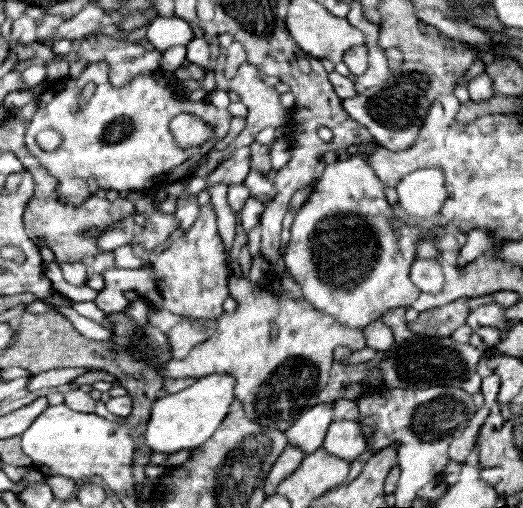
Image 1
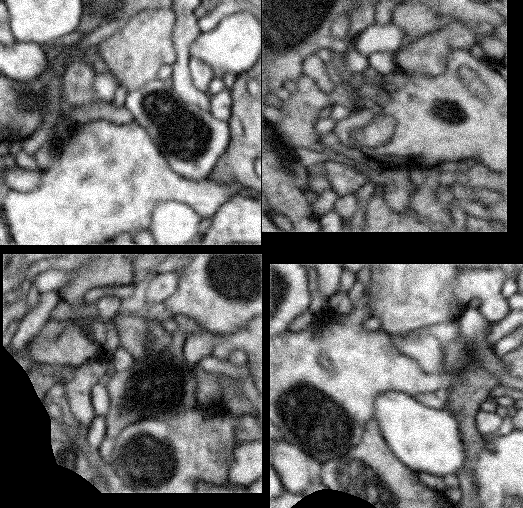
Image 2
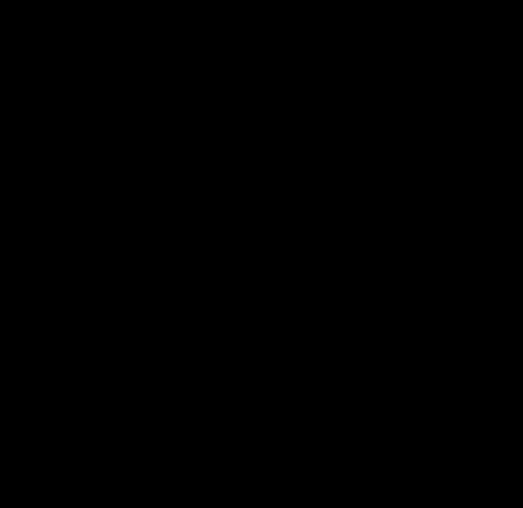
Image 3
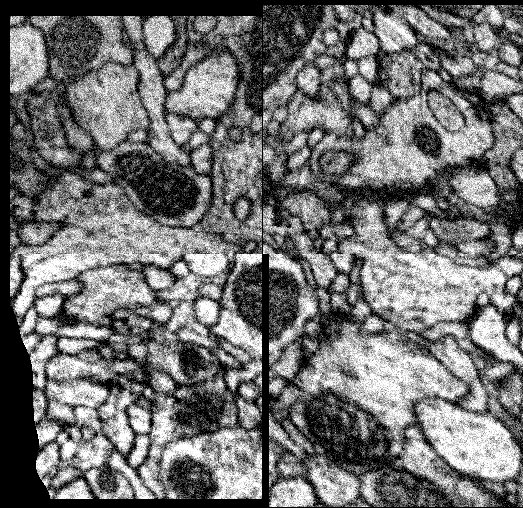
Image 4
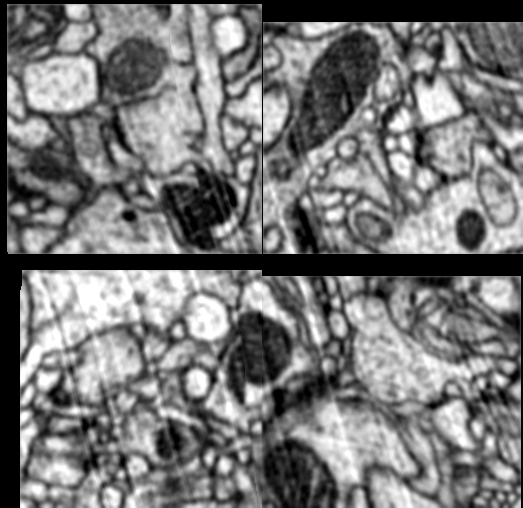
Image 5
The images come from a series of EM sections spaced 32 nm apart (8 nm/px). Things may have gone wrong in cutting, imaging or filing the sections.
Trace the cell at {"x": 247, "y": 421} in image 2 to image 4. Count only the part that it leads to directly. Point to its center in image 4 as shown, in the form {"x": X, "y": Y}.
{"x": 288, "y": 466}

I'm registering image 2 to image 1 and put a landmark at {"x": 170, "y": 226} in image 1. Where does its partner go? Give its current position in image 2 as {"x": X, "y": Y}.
{"x": 412, "y": 204}

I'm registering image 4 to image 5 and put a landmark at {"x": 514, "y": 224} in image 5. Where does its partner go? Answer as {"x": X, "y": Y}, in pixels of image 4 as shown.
{"x": 468, "y": 131}

